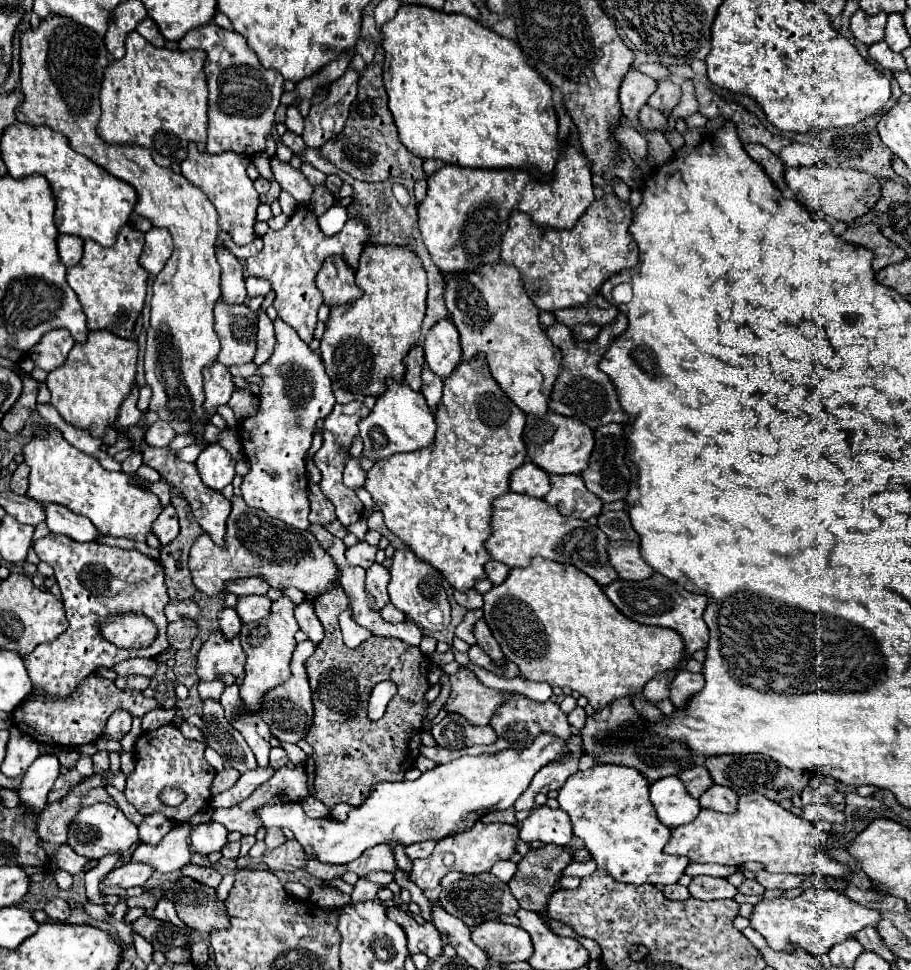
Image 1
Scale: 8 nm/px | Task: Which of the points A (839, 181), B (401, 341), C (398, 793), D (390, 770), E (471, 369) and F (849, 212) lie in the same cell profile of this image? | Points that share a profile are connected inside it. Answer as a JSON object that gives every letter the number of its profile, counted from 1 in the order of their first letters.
{"A":1,"B":2,"C":3,"D":4,"E":5,"F":1}

